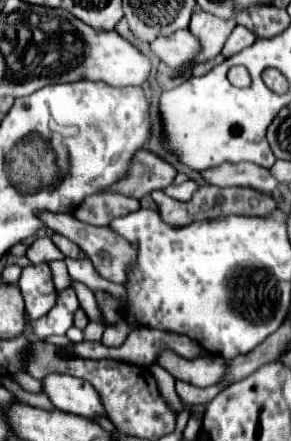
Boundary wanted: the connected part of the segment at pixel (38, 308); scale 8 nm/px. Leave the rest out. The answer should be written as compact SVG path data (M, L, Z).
M49 263L27 265L17 281L25 299L25 311L31 319L43 317L57 303L57 289L53 285L53 275Z

